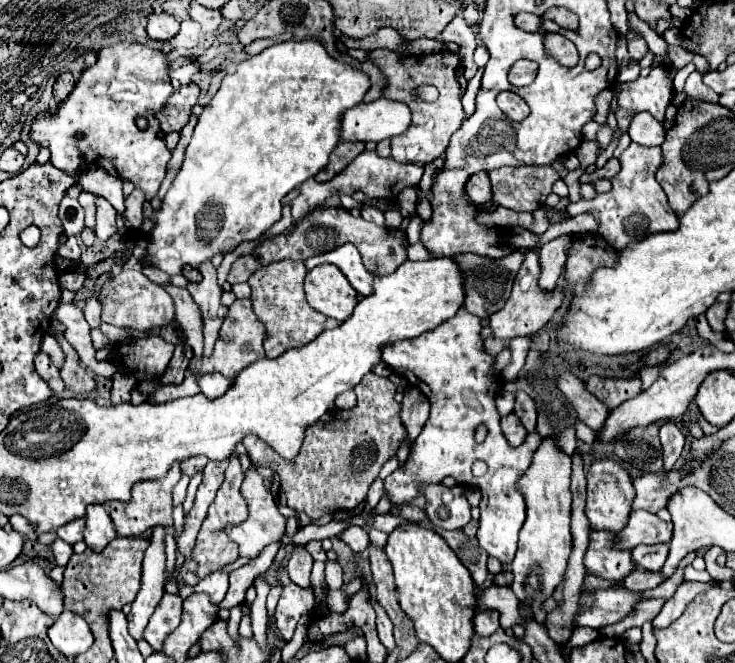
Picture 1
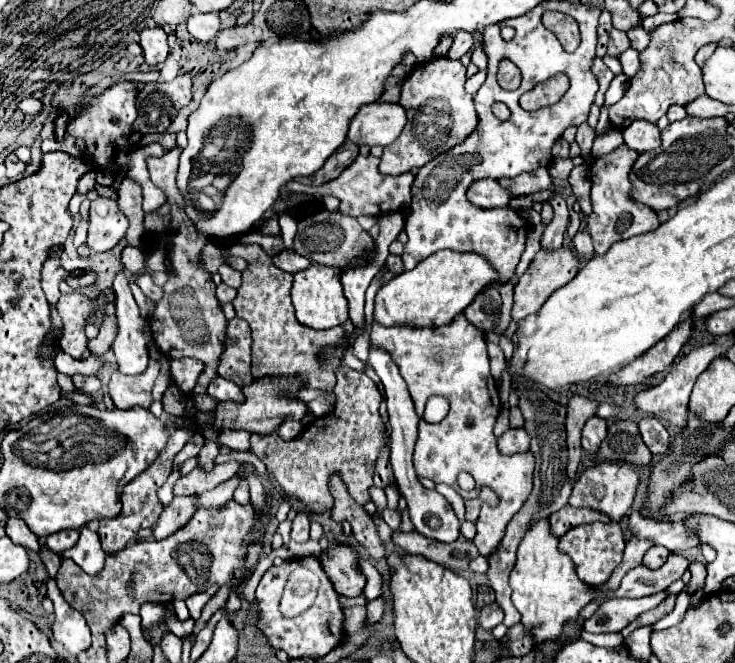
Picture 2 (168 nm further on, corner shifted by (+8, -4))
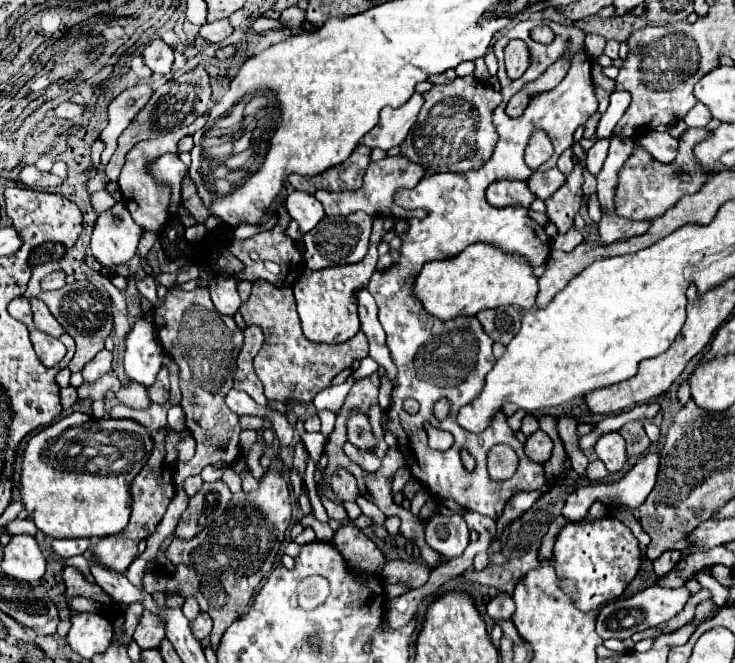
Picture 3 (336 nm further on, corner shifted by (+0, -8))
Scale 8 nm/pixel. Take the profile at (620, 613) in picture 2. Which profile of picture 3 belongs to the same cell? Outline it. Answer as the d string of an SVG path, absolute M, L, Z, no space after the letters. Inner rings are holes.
M650 586L630 598L620 598L616 602L604 604L600 608L598 614L598 622L596 622L596 632L608 640L608 638L630 638L634 632L642 632L646 628L652 628L656 624L662 624L666 620L670 620L672 616L676 616L686 600L690 598L690 592L682 586L682 588L660 588L660 586Z

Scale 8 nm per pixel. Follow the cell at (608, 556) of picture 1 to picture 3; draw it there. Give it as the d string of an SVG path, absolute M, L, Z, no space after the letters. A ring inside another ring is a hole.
M612 516L596 522L566 524L556 538L552 556L556 560L556 572L562 576L562 590L572 594L576 606L584 612L618 598L640 568L638 540L628 526Z

